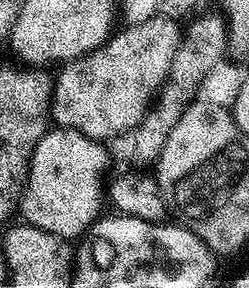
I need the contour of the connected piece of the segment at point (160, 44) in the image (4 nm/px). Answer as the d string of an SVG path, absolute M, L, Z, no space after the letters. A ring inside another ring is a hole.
M164 17L129 23L126 28L110 35L99 49L58 70L61 72L53 79L53 99L49 102L51 119L57 127L106 141L112 135L132 132L141 122L147 112L145 106L141 108L145 94L156 92L168 80L182 28L178 20Z

